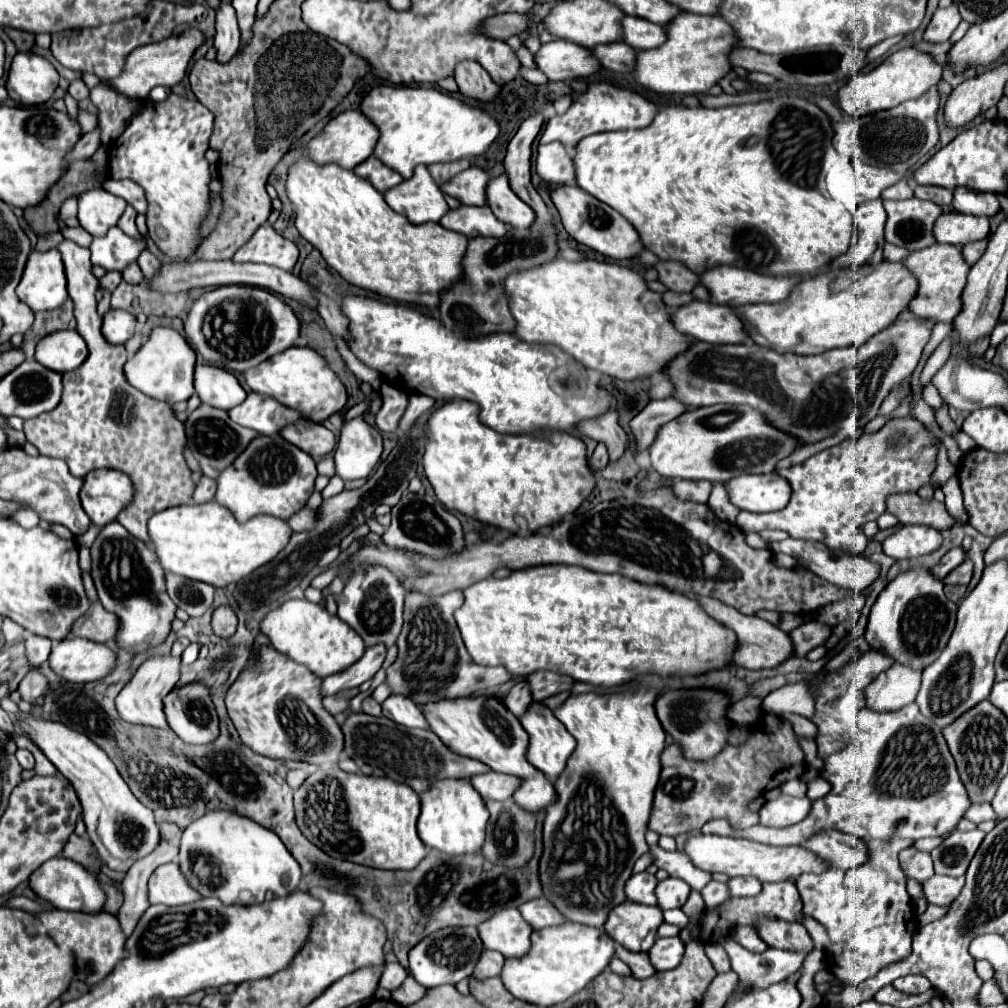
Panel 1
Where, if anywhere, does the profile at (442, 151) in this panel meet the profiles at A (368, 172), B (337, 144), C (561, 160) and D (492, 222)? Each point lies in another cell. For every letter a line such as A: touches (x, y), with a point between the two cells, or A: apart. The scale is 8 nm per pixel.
A: touches (388, 166)
B: touches (372, 124)
C: apart
D: apart

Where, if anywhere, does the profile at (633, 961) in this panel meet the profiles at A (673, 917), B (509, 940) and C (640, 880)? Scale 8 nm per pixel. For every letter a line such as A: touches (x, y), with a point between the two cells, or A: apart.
A: apart
B: apart
C: apart

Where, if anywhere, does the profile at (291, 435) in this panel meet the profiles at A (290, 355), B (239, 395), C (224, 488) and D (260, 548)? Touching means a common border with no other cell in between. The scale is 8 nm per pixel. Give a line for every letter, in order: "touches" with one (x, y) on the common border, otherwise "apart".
A: touches (311, 420)
B: apart
C: touches (297, 447)
D: apart

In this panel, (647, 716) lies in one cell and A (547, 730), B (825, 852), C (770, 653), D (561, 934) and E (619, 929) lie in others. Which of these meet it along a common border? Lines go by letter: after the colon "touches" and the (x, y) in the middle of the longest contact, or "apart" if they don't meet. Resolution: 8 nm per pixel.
A: touches (574, 740)
B: apart
C: apart
D: touches (584, 924)
E: touches (610, 911)

